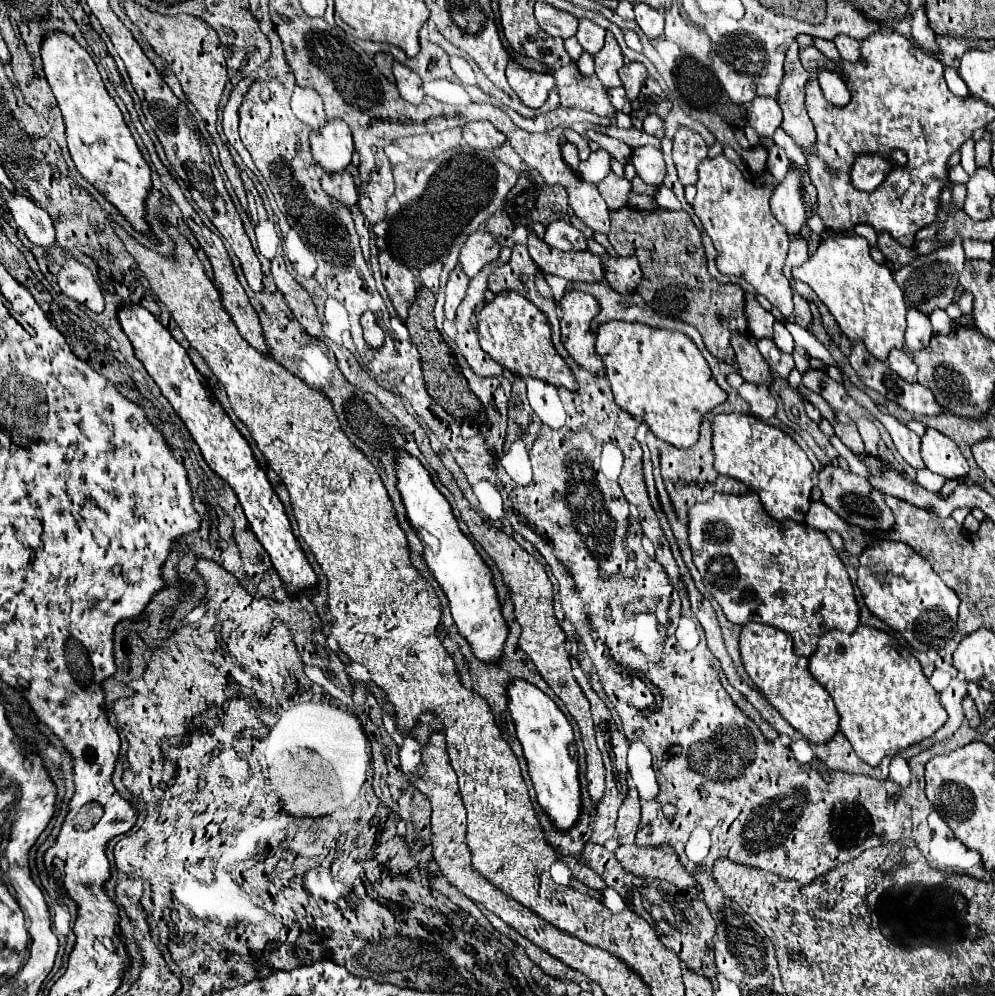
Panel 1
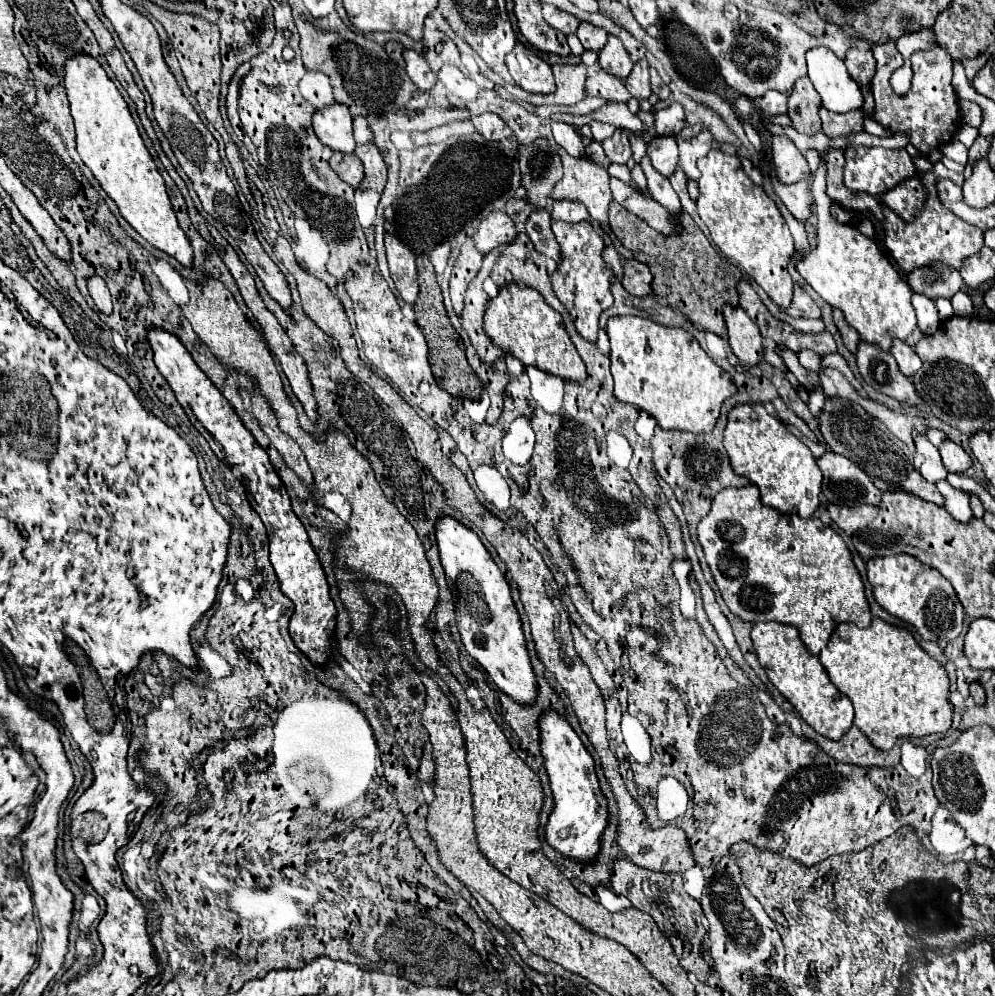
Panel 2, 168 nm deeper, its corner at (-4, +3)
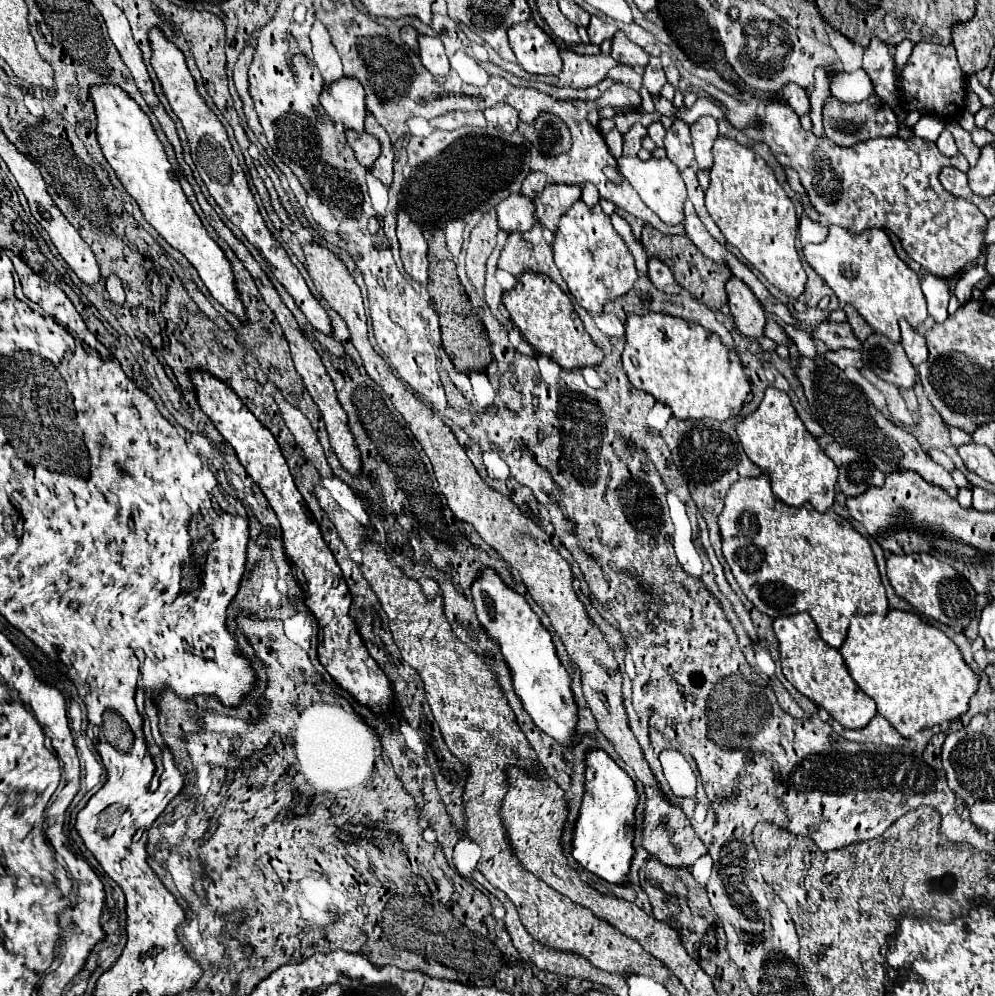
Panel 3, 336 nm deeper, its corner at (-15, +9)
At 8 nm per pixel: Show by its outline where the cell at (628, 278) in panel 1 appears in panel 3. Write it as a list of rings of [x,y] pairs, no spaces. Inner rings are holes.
[[[655,257],[649,259],[649,279],[651,279],[651,283],[653,283],[659,291],[663,291],[663,293],[677,295],[677,293],[681,291],[681,287],[679,287],[679,285],[675,283],[675,279],[673,279],[671,269],[669,269],[663,261],[659,261],[659,259],[655,259]]]

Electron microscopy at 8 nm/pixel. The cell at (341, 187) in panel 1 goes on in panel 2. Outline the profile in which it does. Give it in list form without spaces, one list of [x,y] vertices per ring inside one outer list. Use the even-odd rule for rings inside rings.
[[[334,151],[334,155],[330,157],[328,163],[340,175],[340,179],[344,179],[348,185],[358,189],[362,177],[364,177],[364,167],[356,155],[344,155],[340,151]]]

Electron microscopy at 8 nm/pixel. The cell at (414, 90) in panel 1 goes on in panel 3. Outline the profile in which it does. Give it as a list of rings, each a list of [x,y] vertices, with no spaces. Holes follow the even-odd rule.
[[[419,35],[419,57],[423,67],[437,77],[445,77],[449,73],[449,61],[443,49],[443,43],[437,37]]]

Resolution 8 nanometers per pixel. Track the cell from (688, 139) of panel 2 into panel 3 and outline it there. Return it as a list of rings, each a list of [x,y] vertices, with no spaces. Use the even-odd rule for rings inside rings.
[[[701,117],[691,125],[691,137],[693,137],[693,149],[695,149],[695,161],[697,167],[703,171],[709,171],[713,167],[713,155],[711,147],[717,139],[717,121],[713,117]]]

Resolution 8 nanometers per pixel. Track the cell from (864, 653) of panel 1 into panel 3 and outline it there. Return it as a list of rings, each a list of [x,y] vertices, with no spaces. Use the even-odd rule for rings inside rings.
[[[891,609],[883,621],[877,621],[875,615],[855,619],[839,653],[843,655],[849,675],[853,677],[857,687],[871,699],[875,699],[877,713],[883,715],[903,737],[913,737],[925,727],[959,719],[963,713],[967,713],[969,699],[977,689],[977,675],[963,661],[955,643],[915,613]]]

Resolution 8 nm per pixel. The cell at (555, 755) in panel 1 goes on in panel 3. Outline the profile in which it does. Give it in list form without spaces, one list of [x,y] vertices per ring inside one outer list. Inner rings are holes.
[[[585,751],[585,795],[573,829],[573,859],[609,883],[625,883],[633,857],[633,819],[637,791],[631,777],[603,751]]]

